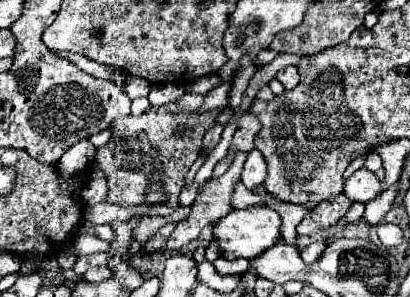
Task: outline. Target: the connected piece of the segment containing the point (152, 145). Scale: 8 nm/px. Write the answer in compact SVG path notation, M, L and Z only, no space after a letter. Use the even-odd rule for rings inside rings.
M184 93L166 105L150 107L138 117L128 115L122 121L114 121L112 139L100 149L102 161L96 161L108 175L110 203L130 211L134 217L174 213L186 173L202 149L202 137L222 113L222 109L196 113L202 103L204 95ZM180 125L186 125L182 135L176 133Z

